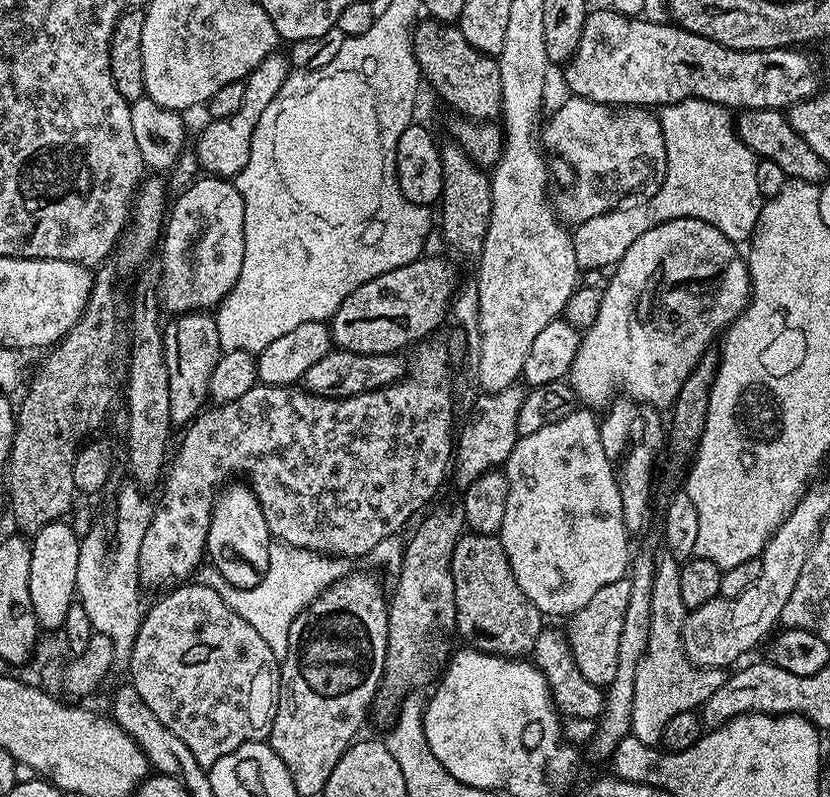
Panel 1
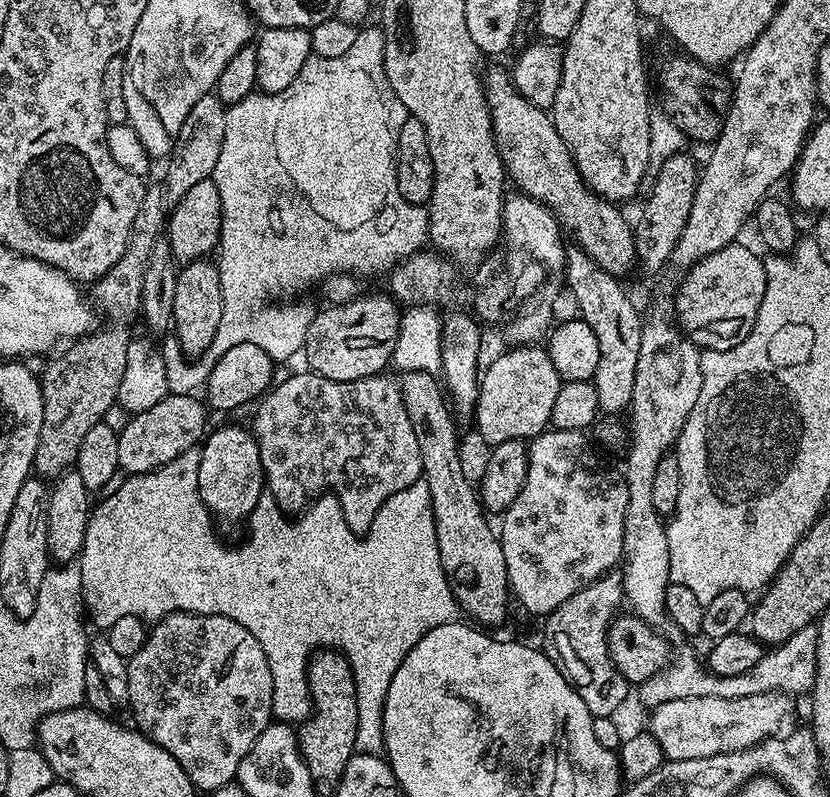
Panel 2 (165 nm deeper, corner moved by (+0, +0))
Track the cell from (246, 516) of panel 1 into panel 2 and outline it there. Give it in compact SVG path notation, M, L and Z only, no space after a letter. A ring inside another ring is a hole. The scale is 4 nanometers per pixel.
M236 424L216 428L213 432L211 429L200 448L196 477L202 502L217 521L247 521L258 506L258 498L266 492L262 458L251 431Z

